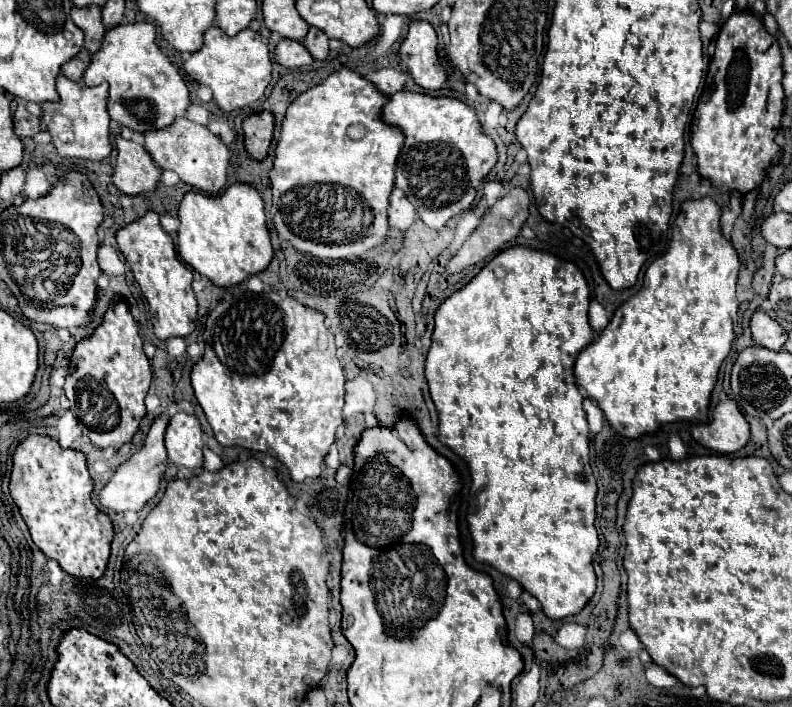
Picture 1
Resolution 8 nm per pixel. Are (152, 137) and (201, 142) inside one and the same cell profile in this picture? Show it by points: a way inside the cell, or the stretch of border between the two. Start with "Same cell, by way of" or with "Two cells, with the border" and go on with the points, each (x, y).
Same cell, by way of (183, 143)

